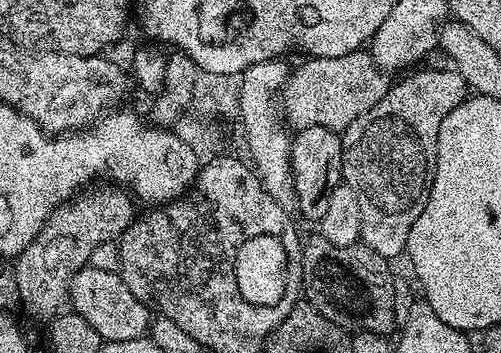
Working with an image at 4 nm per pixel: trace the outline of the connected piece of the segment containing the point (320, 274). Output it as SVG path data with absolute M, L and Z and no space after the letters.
M313 234L312 237L303 241L304 257L302 258L302 270L304 271L303 295L306 297L307 303L313 304L326 318L330 318L330 322L334 322L339 328L347 330L349 333L369 332L370 334L378 334L379 336L388 336L391 328L395 329L398 324L398 316L396 320L396 284L392 281L392 272L389 261L377 254L374 250L370 250L363 242L354 246L334 246L334 242L326 242L326 238L319 234Z

